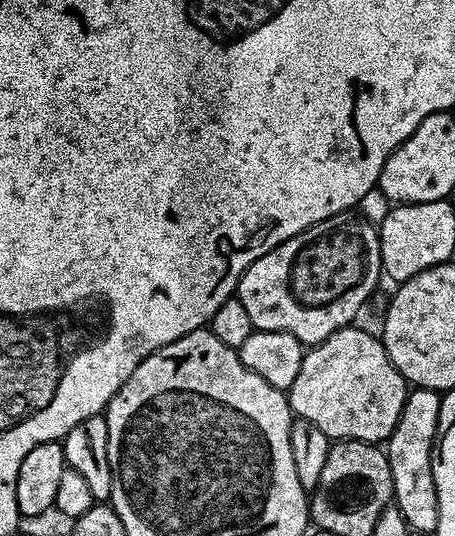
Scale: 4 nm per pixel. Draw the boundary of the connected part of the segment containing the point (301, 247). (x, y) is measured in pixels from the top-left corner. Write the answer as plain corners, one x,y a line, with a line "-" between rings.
349,211
334,215
322,223
314,223
314,227
286,239
286,243
262,255
262,259
250,263
236,284
234,296
240,300
242,307
246,307
253,329
286,331
304,346
311,347
330,339
334,331
349,328
358,307
378,289
381,284
379,281
382,281
382,270
377,226
365,217

